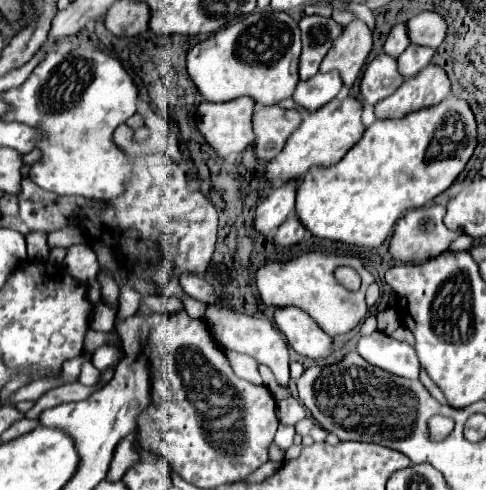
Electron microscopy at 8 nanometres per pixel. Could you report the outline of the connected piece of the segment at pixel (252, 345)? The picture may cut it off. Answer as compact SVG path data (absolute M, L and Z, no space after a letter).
M208 304L204 320L206 320L216 342L226 346L228 350L236 350L236 352L252 356L258 364L266 364L274 372L274 376L280 384L284 384L284 386L288 384L288 378L290 378L290 374L288 374L288 346L286 346L284 336L272 326L272 322L268 318L256 318L256 316L236 312L232 308L220 308L220 306Z

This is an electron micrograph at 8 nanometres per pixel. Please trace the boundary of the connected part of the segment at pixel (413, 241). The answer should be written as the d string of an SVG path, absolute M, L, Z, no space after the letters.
M432 204L432 206L424 206L424 208L416 208L412 212L406 212L394 228L394 236L390 242L392 258L398 262L426 262L426 260L442 254L444 250L448 250L450 244L462 234L460 234L460 230L446 228L444 214L446 214L446 208L442 204Z

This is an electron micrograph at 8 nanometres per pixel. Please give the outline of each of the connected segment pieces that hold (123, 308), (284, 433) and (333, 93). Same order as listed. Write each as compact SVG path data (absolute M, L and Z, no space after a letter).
M120 286L120 302L116 316L134 316L140 306L140 294L128 286Z
M280 424L280 426L278 426L278 432L276 432L276 436L274 436L274 442L276 442L282 450L288 450L288 448L292 446L294 434L296 434L294 426L284 426L284 424Z
M326 72L326 74L312 76L312 80L300 82L296 86L296 92L292 94L292 98L302 110L314 112L320 106L334 100L340 90L342 90L342 80L340 80L338 72Z

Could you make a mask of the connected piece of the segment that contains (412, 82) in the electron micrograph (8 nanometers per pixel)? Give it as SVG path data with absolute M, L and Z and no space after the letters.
M428 64L416 76L406 78L404 84L388 98L374 106L376 118L400 118L408 112L434 106L450 94L450 78L444 68Z

